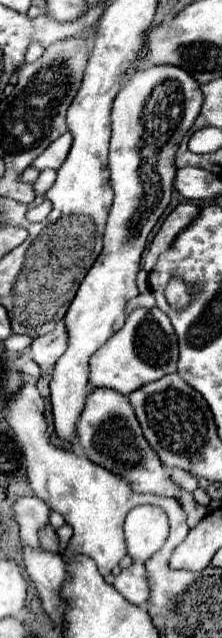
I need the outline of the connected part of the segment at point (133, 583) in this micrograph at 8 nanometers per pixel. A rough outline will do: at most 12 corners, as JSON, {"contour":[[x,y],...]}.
{"contour":[[134,562],[116,576],[114,588],[132,604],[150,598],[148,572]]}

